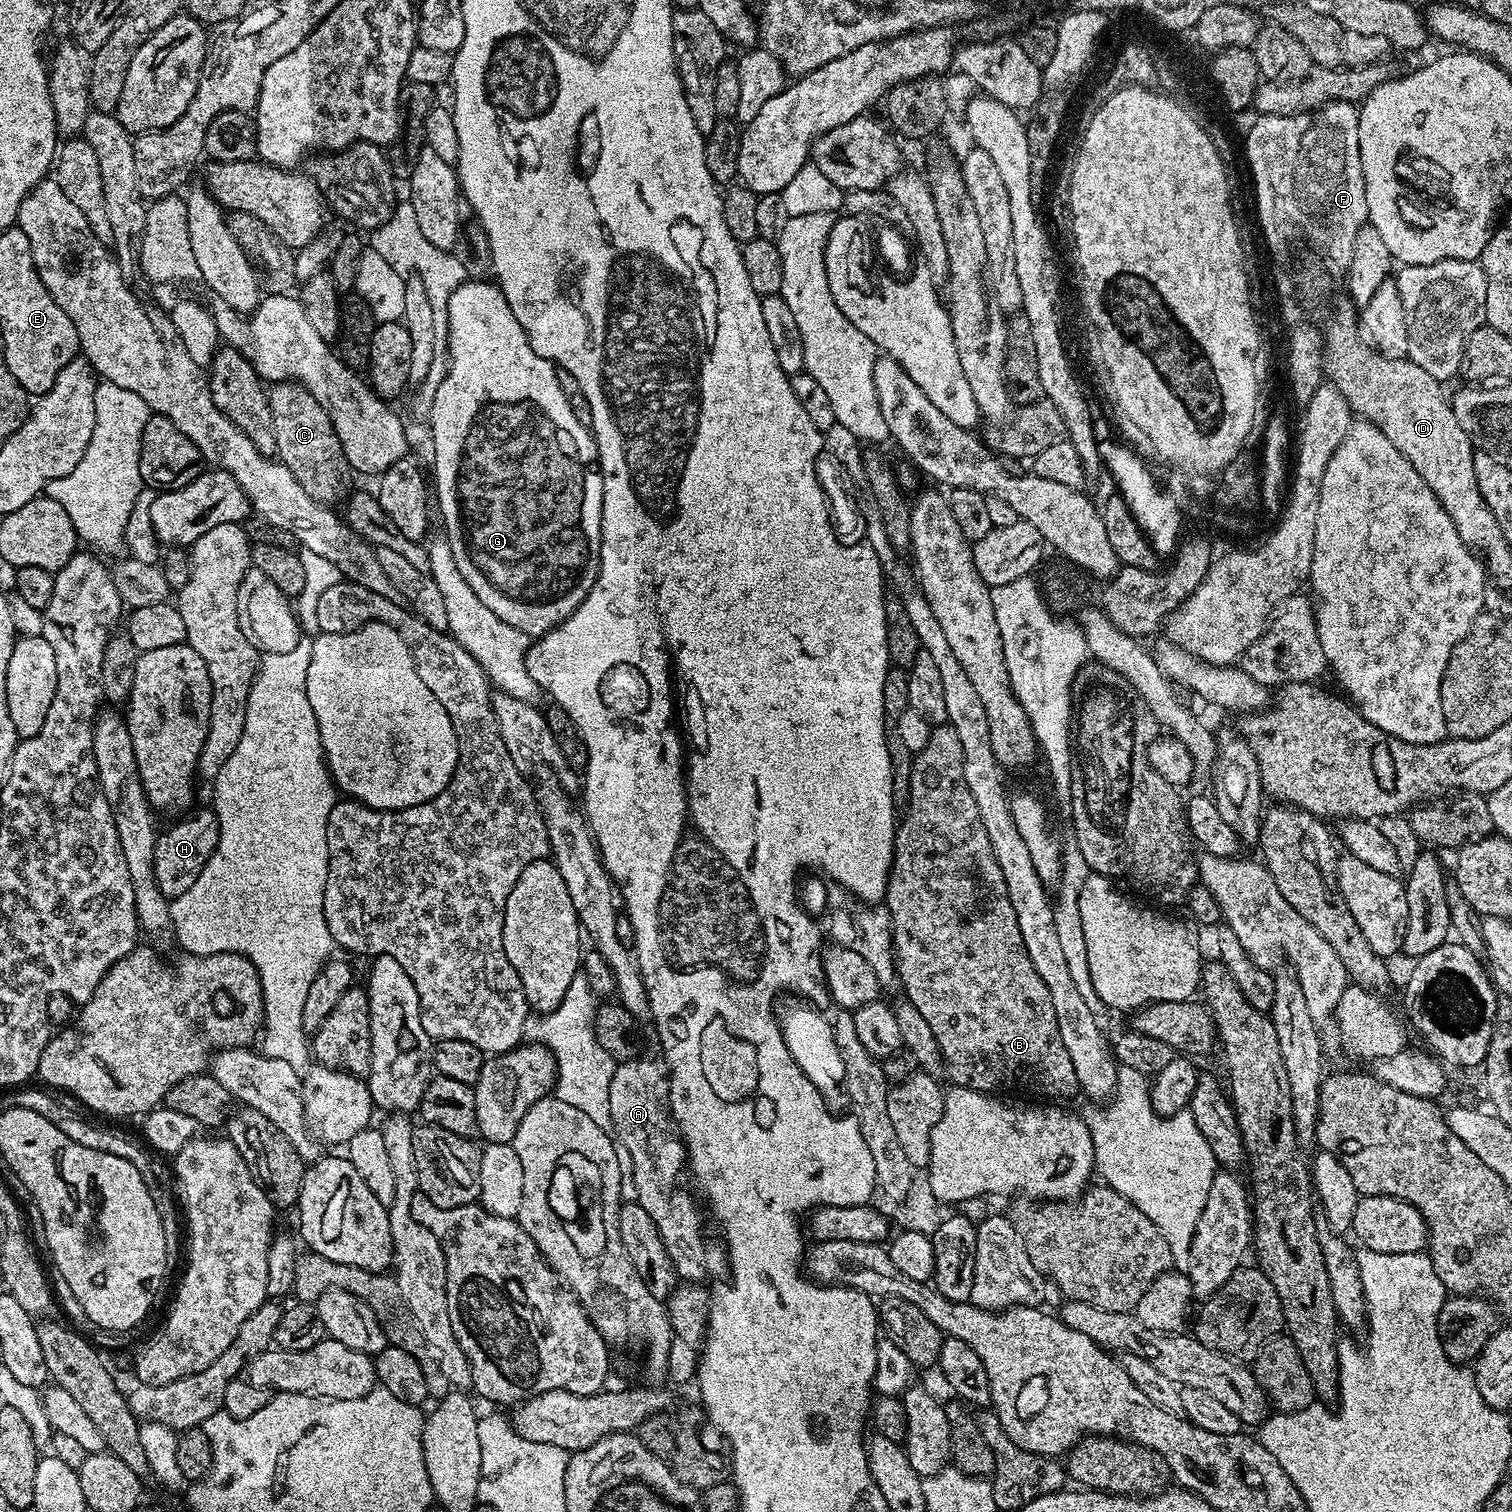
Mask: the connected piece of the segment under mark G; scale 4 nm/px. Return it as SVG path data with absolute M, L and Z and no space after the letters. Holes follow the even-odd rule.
M468 278L463 284L457 286L450 294L446 305L446 325L448 324L448 360L452 365L447 365L442 382L436 387L436 393L430 405L432 411L432 422L430 421L430 429L434 440L434 462L430 465L430 474L436 478L434 480L434 502L440 506L440 514L444 518L443 531L446 533L450 542L450 550L454 550L454 562L458 562L458 570L462 570L462 578L466 578L466 582L470 582L470 590L474 590L474 594L478 594L478 598L482 598L482 603L490 606L490 610L494 610L494 614L498 614L498 618L502 618L502 622L510 622L510 626L514 626L514 630L522 630L530 638L539 638L548 633L552 628L557 628L563 620L570 618L570 614L574 614L574 610L578 610L578 606L586 598L586 594L590 594L590 590L596 581L596 575L600 572L600 531L602 530L602 474L600 473L600 461L596 454L596 440L590 435L589 429L582 422L578 422L578 418L574 418L574 410L570 410L570 402L566 398L566 394L562 394L562 386L558 386L558 378L556 377L557 369L552 361L542 358L530 346L528 335L522 330L522 326L518 322L518 318L514 318L514 310L510 310L510 306L506 302L506 298L502 294L500 285L488 280L473 280ZM584 508L584 532L580 529L580 511Z

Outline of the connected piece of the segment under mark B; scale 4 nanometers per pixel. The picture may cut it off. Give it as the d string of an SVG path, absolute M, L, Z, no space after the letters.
M946 722L935 725L929 731L926 746L922 746L922 750L912 757L910 788L896 826L892 868L888 871L888 888L884 892L883 903L892 919L892 951L896 953L899 987L904 987L903 995L912 1003L914 1010L918 1010L918 1014L926 1018L926 1026L930 1026L930 1034L934 1034L934 1042L938 1042L946 1076L948 1072L953 1085L989 1094L999 1093L999 1088L1021 1088L1024 1092L1048 1096L1040 1098L1072 1096L1080 1092L1078 1074L1074 1074L1074 1062L1070 1062L1070 1054L1066 1054L1066 1046L1062 1046L1062 1034L1058 1034L1058 1018L1054 1018L1054 1002L1050 1002L1050 990L1046 990L1046 982L1038 978L1038 970L1034 970L1034 962L1030 962L1026 954L1022 930L1018 930L1018 918L1014 914L1014 906L1010 906L1006 878L1002 878L1002 866L998 866L998 858L994 858L990 837L986 835L986 826L982 826L982 814L978 814L974 794L970 794L970 786L966 786L966 774L962 774L962 744L958 742L958 734L954 734L954 726Z

